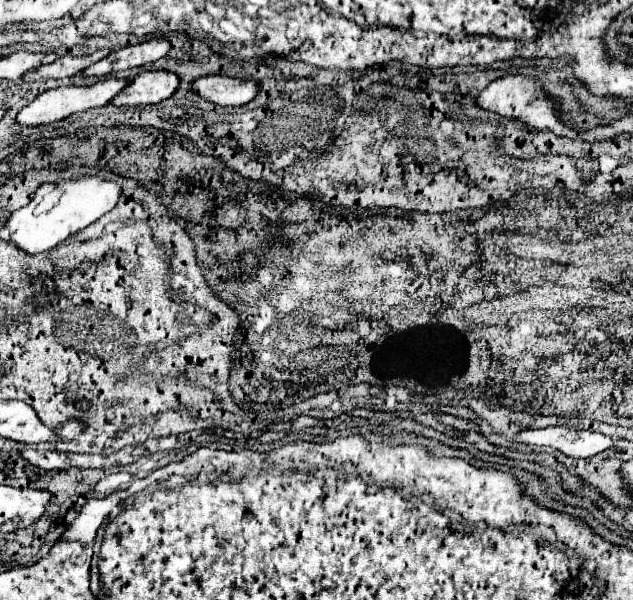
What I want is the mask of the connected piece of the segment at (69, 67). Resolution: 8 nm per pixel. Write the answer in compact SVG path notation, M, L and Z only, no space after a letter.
M98 49L96 53L92 55L82 55L82 57L72 57L72 55L64 55L60 59L56 59L54 63L50 65L42 65L38 71L36 71L36 79L48 79L48 77L54 77L54 79L64 79L64 77L72 77L76 73L82 73L82 69L86 69L88 65L100 61L102 57L108 57L110 53L114 53L114 49Z

